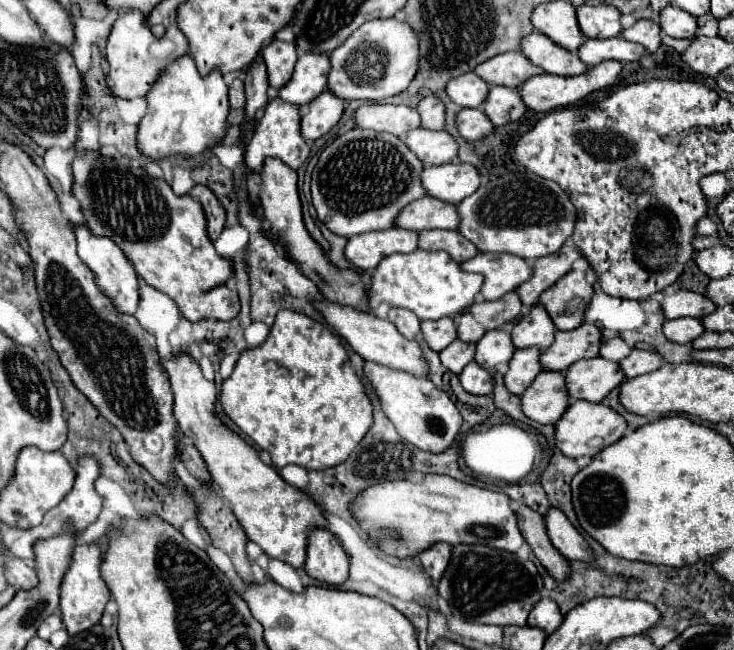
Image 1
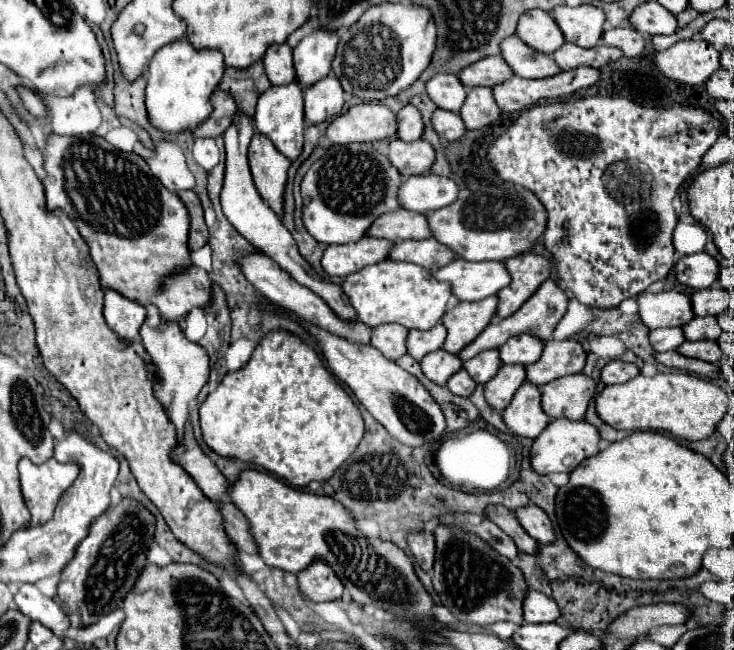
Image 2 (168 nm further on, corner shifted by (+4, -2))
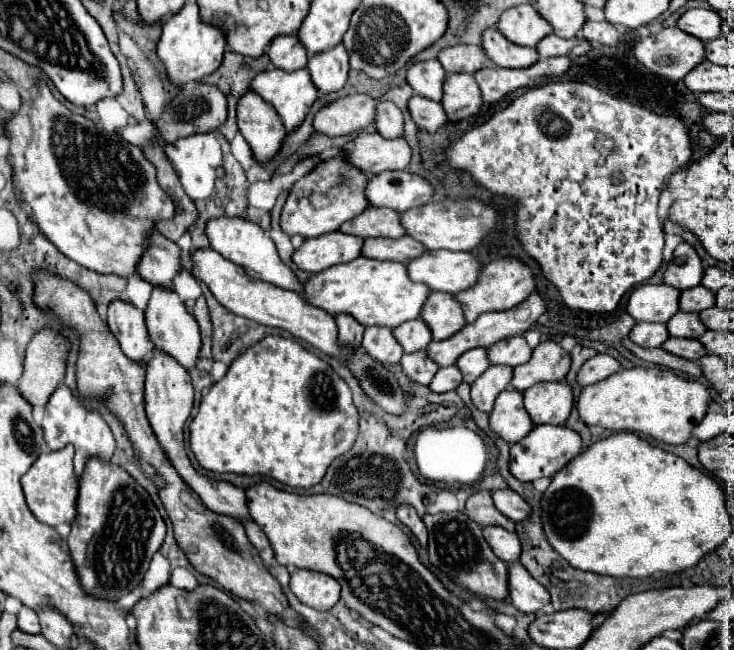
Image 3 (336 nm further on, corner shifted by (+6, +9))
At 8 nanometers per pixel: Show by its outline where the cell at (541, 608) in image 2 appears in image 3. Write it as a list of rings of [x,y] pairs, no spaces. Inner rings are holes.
[[[520,563],[508,565],[508,591],[512,605],[524,613],[538,613],[550,603],[550,593]]]

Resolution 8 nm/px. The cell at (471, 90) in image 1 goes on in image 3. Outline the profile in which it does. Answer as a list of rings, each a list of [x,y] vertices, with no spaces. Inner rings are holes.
[[[436,59],[430,61],[418,61],[408,67],[406,81],[414,89],[416,95],[440,101],[442,99],[442,83],[444,83],[446,71]]]

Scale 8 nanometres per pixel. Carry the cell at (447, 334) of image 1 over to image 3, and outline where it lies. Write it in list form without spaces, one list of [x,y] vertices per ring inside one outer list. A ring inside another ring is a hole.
[[[412,319],[412,321],[406,321],[402,323],[400,327],[392,329],[396,341],[402,345],[404,353],[416,353],[416,351],[422,351],[428,347],[428,343],[432,341],[430,337],[430,329],[424,321],[420,319]]]

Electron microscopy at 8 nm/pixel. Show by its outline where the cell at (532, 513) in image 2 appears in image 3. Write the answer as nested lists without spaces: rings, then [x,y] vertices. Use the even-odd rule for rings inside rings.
[[[494,489],[494,491],[490,491],[490,495],[492,495],[496,509],[500,513],[504,513],[504,517],[518,523],[530,515],[530,505],[518,493],[514,493],[510,489]]]

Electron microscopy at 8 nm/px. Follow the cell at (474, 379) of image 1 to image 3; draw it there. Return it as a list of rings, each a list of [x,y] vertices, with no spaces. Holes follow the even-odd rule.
[[[452,365],[452,367],[444,367],[444,369],[436,371],[436,375],[430,383],[430,389],[434,393],[446,393],[446,391],[454,391],[460,383],[462,383],[462,373],[456,365]]]

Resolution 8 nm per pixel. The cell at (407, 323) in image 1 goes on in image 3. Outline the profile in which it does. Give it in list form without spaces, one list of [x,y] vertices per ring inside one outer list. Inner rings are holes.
[[[368,327],[364,331],[362,349],[370,357],[374,357],[376,361],[382,361],[382,363],[398,363],[400,357],[404,355],[404,351],[398,345],[398,341],[394,339],[392,331],[382,329],[382,327]]]

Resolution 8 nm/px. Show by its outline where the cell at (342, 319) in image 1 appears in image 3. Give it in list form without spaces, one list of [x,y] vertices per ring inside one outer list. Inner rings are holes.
[[[216,217],[216,219],[210,219],[206,223],[206,237],[208,237],[210,247],[214,251],[218,251],[222,257],[226,257],[226,259],[234,261],[236,265],[240,265],[242,269],[246,269],[246,273],[250,273],[250,277],[266,281],[266,283],[274,283],[282,289],[290,289],[290,291],[300,293],[302,283],[280,261],[276,247],[274,247],[274,241],[254,221],[248,221],[244,217]]]

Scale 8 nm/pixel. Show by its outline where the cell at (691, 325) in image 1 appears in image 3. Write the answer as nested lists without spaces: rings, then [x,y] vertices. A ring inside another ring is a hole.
[[[636,323],[628,335],[640,347],[660,347],[668,339],[664,323]]]

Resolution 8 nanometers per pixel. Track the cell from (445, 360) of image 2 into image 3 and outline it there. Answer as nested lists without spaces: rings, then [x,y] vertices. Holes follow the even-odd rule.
[[[418,351],[418,353],[404,355],[402,361],[400,361],[400,365],[402,365],[404,375],[406,375],[410,381],[420,383],[420,385],[430,385],[434,373],[438,371],[438,365],[428,359],[426,351]]]

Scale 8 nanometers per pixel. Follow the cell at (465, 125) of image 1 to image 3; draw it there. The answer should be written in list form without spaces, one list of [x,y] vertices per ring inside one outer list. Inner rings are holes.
[[[412,95],[408,101],[408,111],[412,121],[420,127],[420,129],[428,129],[428,131],[436,131],[438,127],[442,127],[448,119],[446,113],[442,111],[442,105],[438,101],[430,101],[424,99],[420,95]]]

